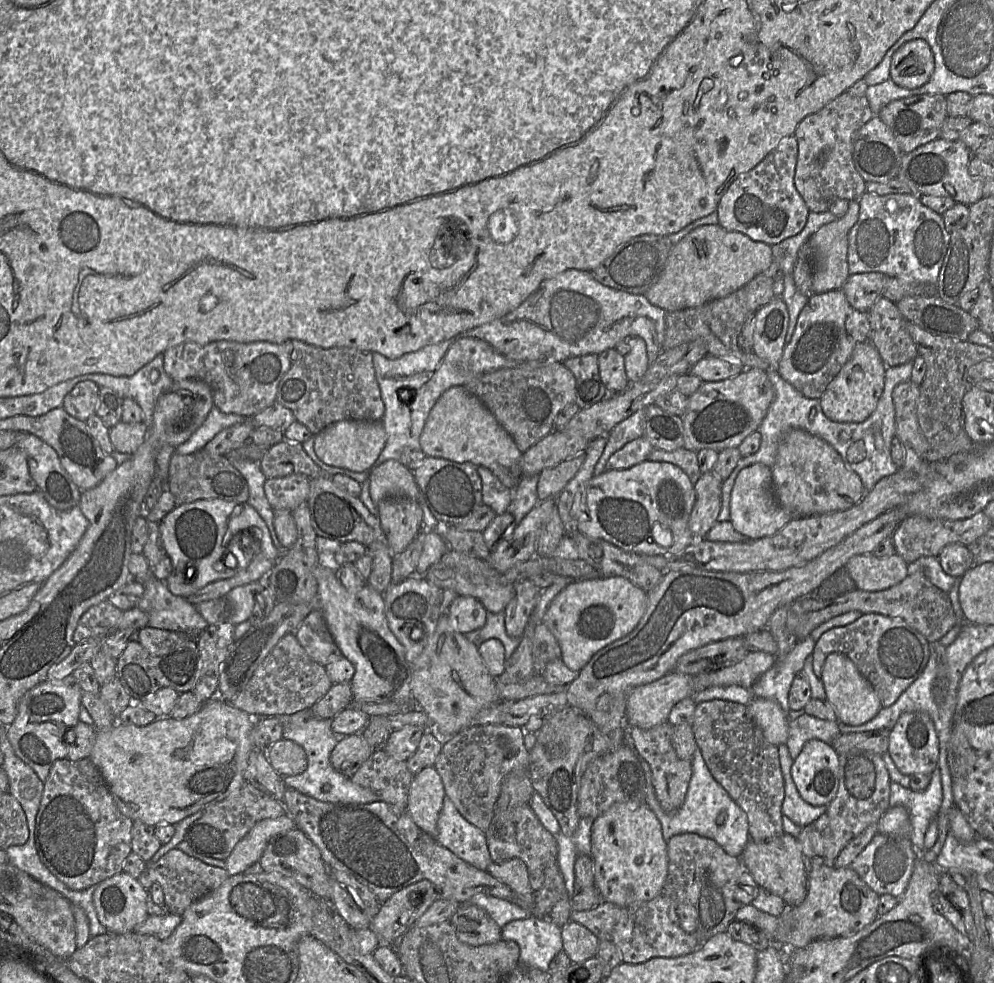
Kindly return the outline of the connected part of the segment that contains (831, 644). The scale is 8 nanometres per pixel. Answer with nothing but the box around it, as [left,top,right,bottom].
[813,613,931,707]

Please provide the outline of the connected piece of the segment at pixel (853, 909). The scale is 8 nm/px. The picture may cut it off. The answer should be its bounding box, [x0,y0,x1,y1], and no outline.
[789,856,879,949]

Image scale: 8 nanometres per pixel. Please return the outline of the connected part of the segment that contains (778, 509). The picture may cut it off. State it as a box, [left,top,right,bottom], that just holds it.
[730,464,793,540]

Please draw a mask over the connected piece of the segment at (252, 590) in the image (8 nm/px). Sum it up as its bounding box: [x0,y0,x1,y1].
[225,578,266,625]

